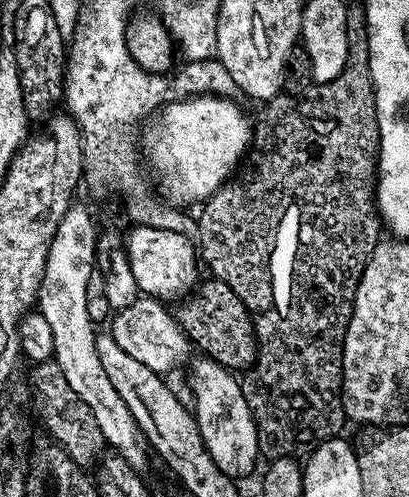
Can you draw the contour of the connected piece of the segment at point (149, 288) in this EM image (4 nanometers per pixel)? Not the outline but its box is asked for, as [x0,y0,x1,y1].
[125,225,200,301]

